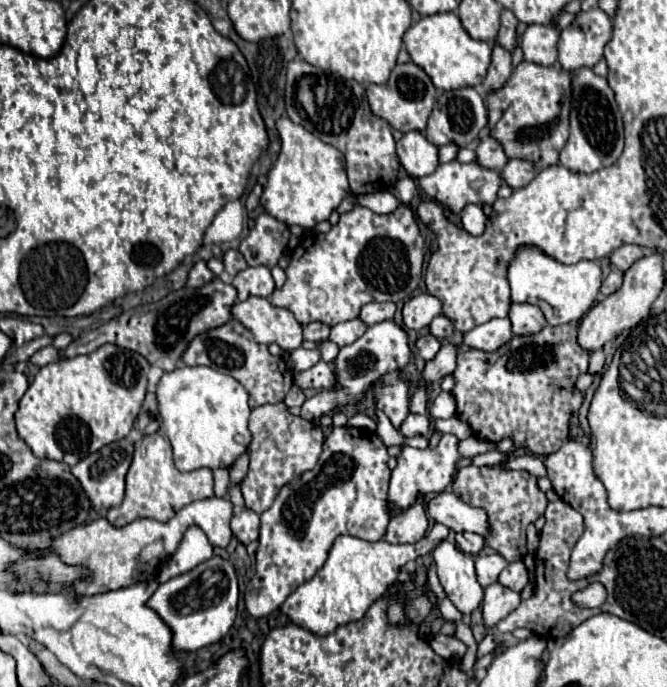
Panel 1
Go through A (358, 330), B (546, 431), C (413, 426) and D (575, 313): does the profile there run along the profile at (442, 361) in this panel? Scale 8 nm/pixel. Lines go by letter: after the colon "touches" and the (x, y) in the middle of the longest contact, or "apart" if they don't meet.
A: apart
B: touches (455, 365)
C: apart
D: apart

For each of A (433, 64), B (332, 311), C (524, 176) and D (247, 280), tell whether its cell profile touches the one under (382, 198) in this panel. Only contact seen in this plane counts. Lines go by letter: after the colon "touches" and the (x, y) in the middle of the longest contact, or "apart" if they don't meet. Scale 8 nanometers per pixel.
A: apart
B: touches (377, 212)
C: apart
D: apart

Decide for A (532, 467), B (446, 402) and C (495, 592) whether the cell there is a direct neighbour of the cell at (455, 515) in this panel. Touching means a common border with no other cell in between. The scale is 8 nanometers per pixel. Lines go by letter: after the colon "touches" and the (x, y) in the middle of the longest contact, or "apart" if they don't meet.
A: apart
B: apart
C: apart

